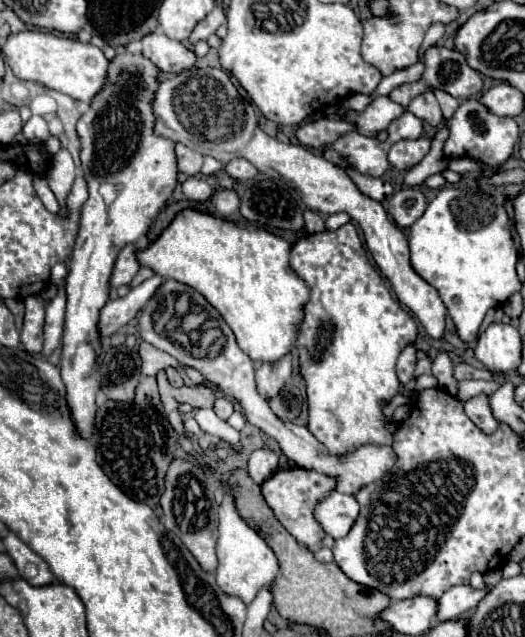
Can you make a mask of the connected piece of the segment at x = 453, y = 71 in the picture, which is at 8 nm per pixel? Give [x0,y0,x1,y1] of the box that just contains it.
[389,46,483,104]

